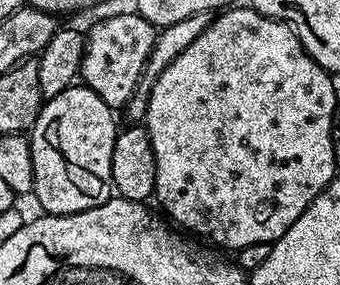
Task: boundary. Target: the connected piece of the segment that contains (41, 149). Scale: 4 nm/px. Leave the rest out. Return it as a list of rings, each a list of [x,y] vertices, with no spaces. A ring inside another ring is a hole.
[[[74,83],[66,91],[62,91],[58,95],[47,98],[40,106],[40,114],[38,119],[33,123],[30,130],[30,140],[32,143],[32,158],[34,159],[34,187],[32,193],[36,201],[41,205],[45,214],[53,217],[65,217],[71,213],[81,213],[82,211],[90,211],[94,207],[102,207],[106,202],[112,200],[114,190],[112,187],[112,172],[110,171],[110,159],[114,159],[114,139],[118,132],[118,124],[116,125],[117,114],[106,103],[102,103],[102,99],[98,95],[94,95],[94,91],[90,91],[88,86],[83,83]]]

